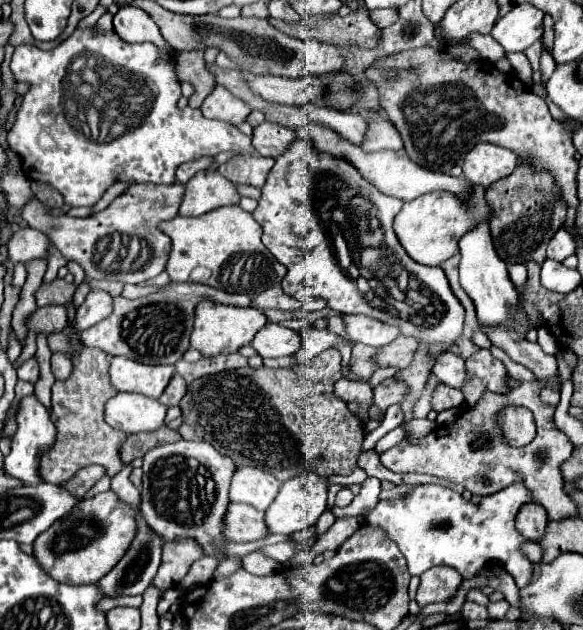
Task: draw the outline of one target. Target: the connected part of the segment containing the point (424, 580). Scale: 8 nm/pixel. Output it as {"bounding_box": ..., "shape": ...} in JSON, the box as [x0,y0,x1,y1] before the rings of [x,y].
{"bounding_box":[416,565,462,605],"shape":[[[438,565],[428,569],[420,577],[420,587],[416,599],[420,605],[428,605],[432,601],[446,601],[456,592],[456,587],[462,583],[462,575],[454,567]]]}

